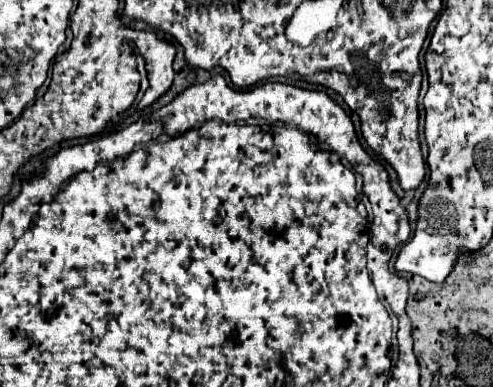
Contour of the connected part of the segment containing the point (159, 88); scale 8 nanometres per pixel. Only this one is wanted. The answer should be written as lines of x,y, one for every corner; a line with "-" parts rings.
133,29
131,41
134,42
140,55
146,61
146,71
148,71
148,89
144,97
138,101
138,108
145,109
152,105
160,95
168,91
172,85
175,72
172,71
172,61
176,55
176,49
166,43
164,39
158,39
154,31
143,31

